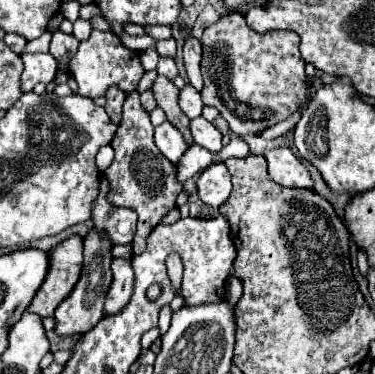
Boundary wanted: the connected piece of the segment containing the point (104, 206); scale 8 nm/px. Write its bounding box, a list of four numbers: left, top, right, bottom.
[91,177,137,245]

